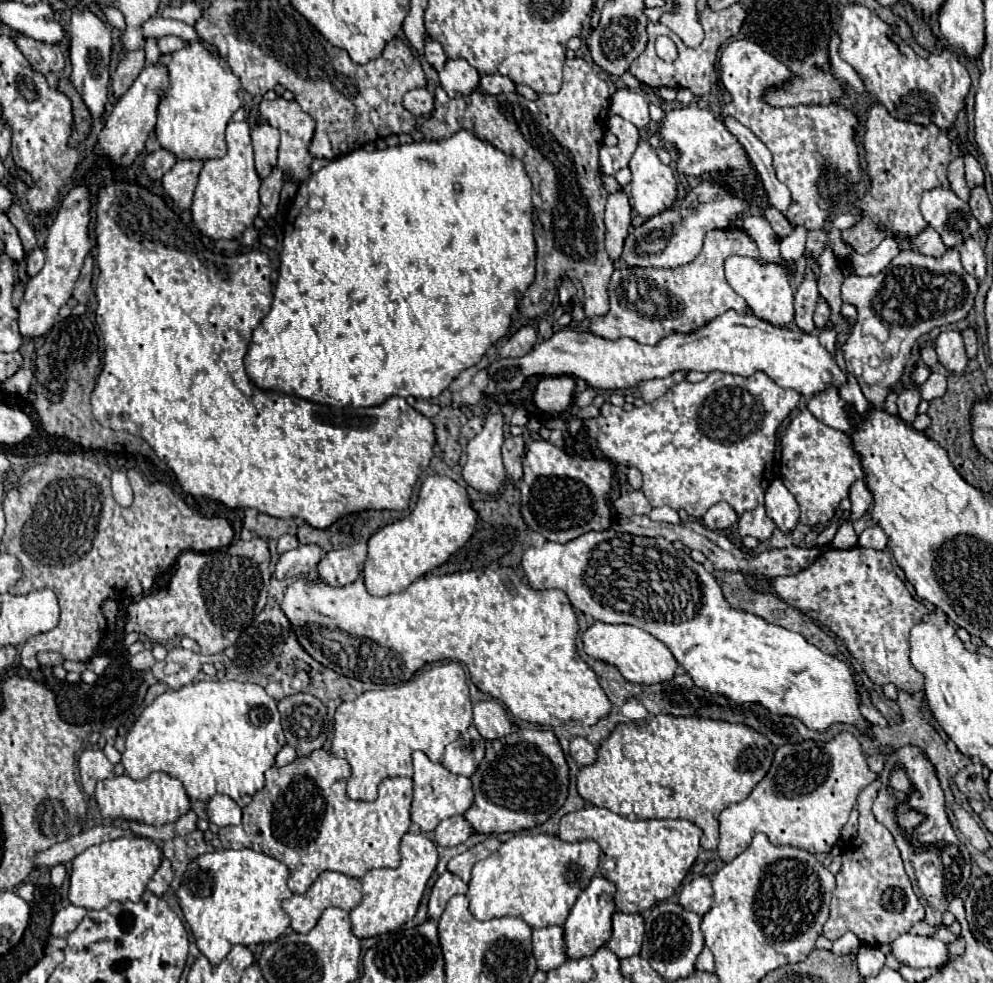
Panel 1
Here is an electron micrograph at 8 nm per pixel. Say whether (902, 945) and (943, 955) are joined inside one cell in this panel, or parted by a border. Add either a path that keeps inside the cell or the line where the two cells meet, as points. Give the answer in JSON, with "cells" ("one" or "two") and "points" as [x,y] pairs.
{"cells":"one","points":[[921,958]]}

